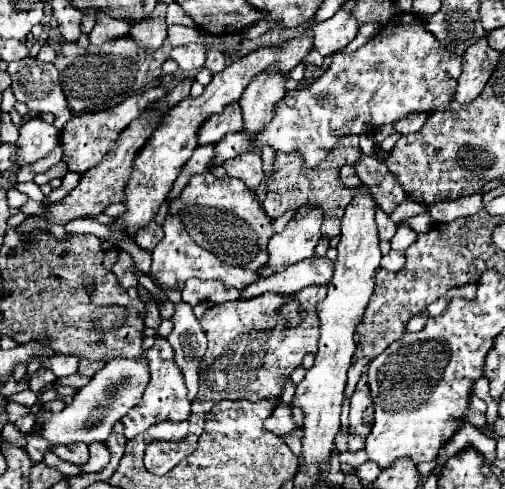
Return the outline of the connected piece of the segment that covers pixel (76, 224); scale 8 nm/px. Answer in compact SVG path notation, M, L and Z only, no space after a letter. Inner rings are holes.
M80 218L80 220L66 222L64 224L64 230L68 234L84 234L84 232L90 232L90 234L94 234L94 236L100 238L100 222L88 220L88 218Z

